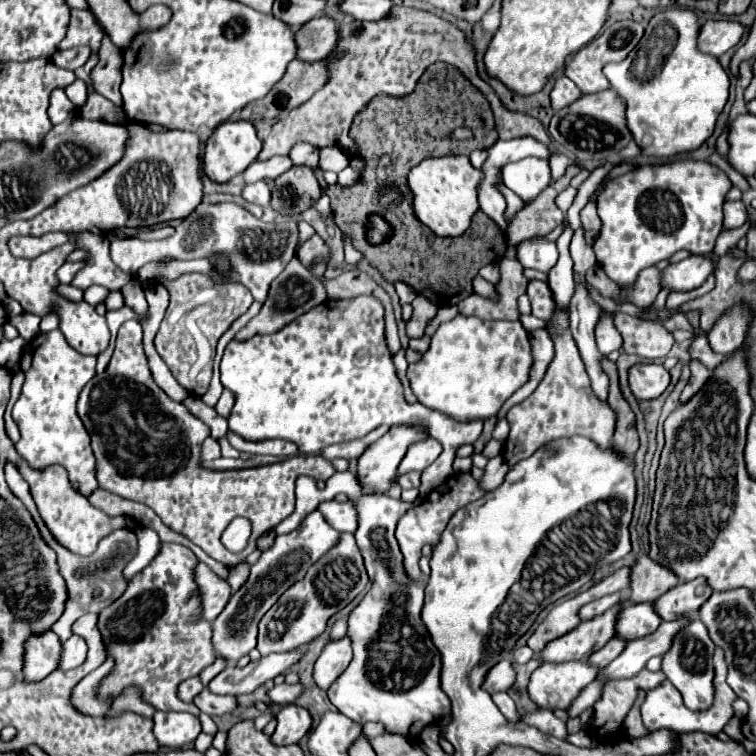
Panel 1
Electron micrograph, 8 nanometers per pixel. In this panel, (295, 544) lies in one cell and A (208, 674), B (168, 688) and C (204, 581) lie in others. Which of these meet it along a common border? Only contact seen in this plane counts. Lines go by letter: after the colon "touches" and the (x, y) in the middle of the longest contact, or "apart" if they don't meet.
A: touches (223, 658)
B: touches (211, 640)
C: touches (223, 609)

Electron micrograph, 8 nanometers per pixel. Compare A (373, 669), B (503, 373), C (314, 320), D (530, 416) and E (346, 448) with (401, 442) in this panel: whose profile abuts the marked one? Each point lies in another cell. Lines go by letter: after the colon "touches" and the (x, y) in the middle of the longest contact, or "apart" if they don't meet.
A: touches (363, 490)
B: apart
C: touches (411, 425)
D: apart
E: touches (373, 443)

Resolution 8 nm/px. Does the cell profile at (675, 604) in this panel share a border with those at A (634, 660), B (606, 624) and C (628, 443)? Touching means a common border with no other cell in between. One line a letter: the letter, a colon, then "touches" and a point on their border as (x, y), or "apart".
A: touches (678, 618)
B: apart
C: apart

